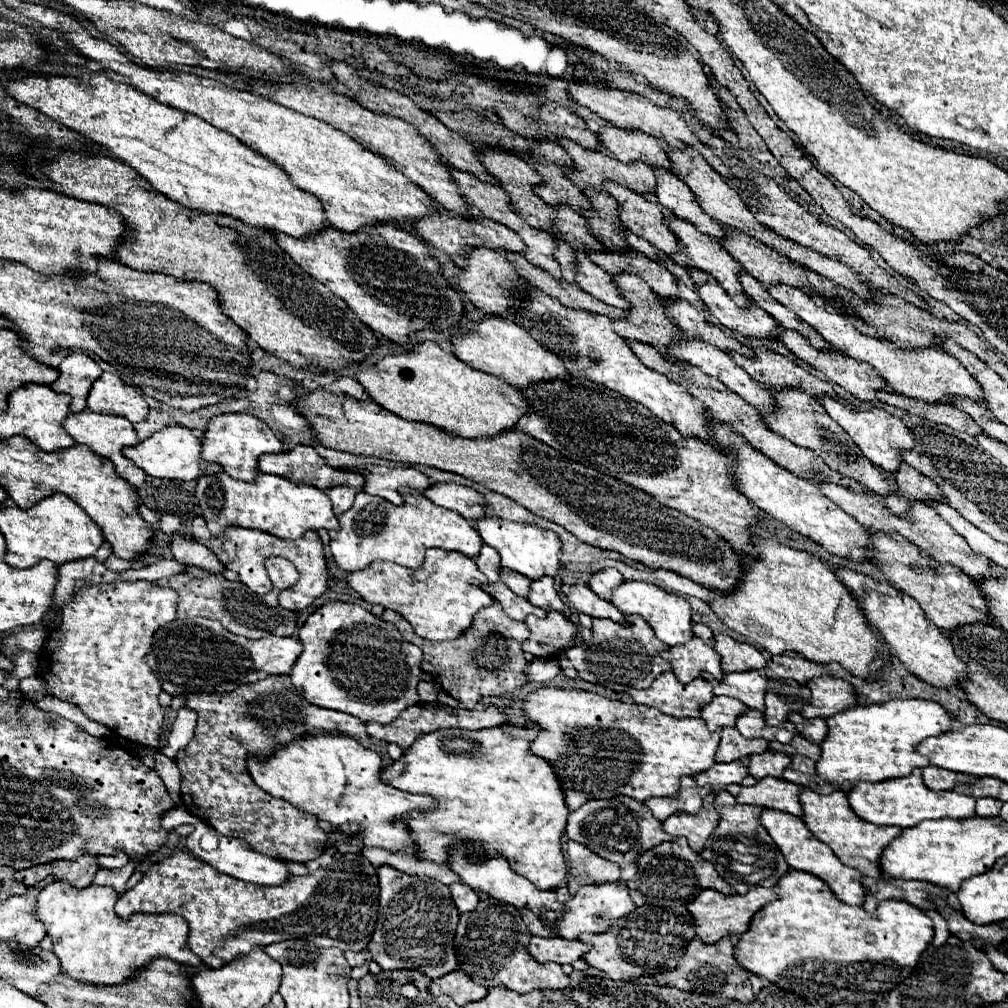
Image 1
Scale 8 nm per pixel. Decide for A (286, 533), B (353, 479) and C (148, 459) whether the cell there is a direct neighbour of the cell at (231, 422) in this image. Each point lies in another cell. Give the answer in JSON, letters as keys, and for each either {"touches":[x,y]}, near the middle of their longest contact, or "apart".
{"A":{"touches":[240,479]},"B":{"touches":[266,454]},"C":{"touches":[208,460]}}

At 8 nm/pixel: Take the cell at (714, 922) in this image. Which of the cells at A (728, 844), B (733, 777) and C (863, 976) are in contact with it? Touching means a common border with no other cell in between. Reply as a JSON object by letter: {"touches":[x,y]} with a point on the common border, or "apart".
{"A":{"touches":[753,887]},"B":"apart","C":{"touches":[758,910]}}

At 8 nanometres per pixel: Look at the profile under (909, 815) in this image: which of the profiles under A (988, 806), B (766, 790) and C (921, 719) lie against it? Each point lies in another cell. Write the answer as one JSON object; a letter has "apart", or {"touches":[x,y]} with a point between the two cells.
{"A":{"touches":[975,807]},"B":"apart","C":{"touches":[886,779]}}

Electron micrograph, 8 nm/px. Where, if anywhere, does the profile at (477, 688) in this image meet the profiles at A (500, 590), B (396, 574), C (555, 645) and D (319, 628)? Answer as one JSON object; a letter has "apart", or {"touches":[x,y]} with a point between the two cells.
{"A":{"touches":[506,612]},"B":{"touches":[436,640]},"C":{"touches":[525,639]},"D":{"touches":[406,640]}}

